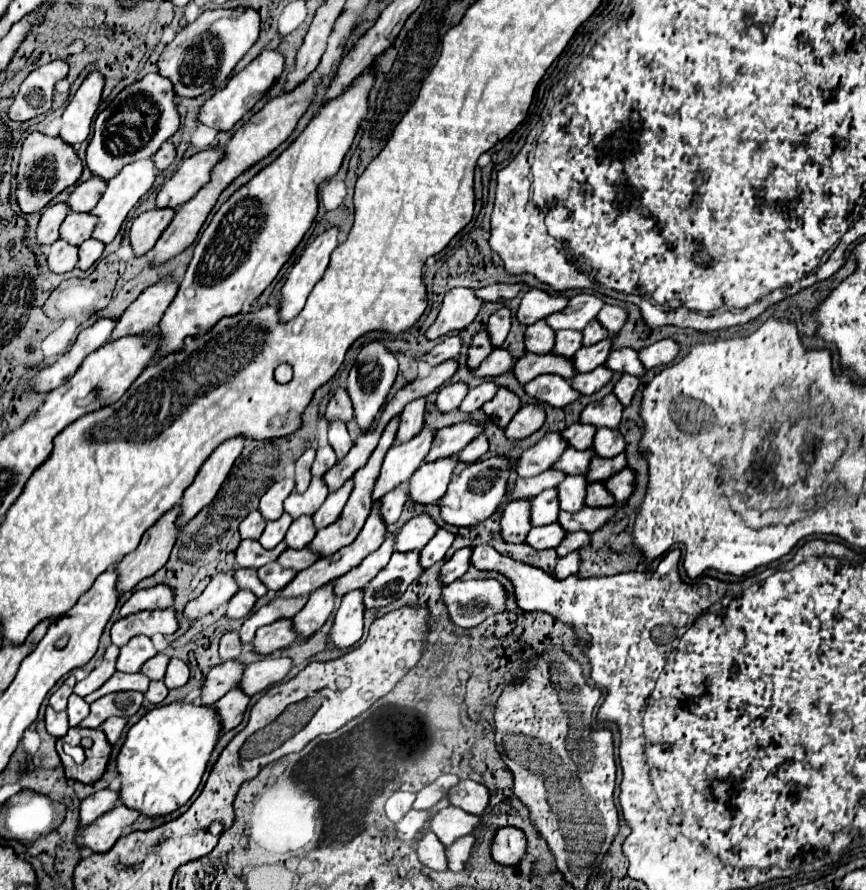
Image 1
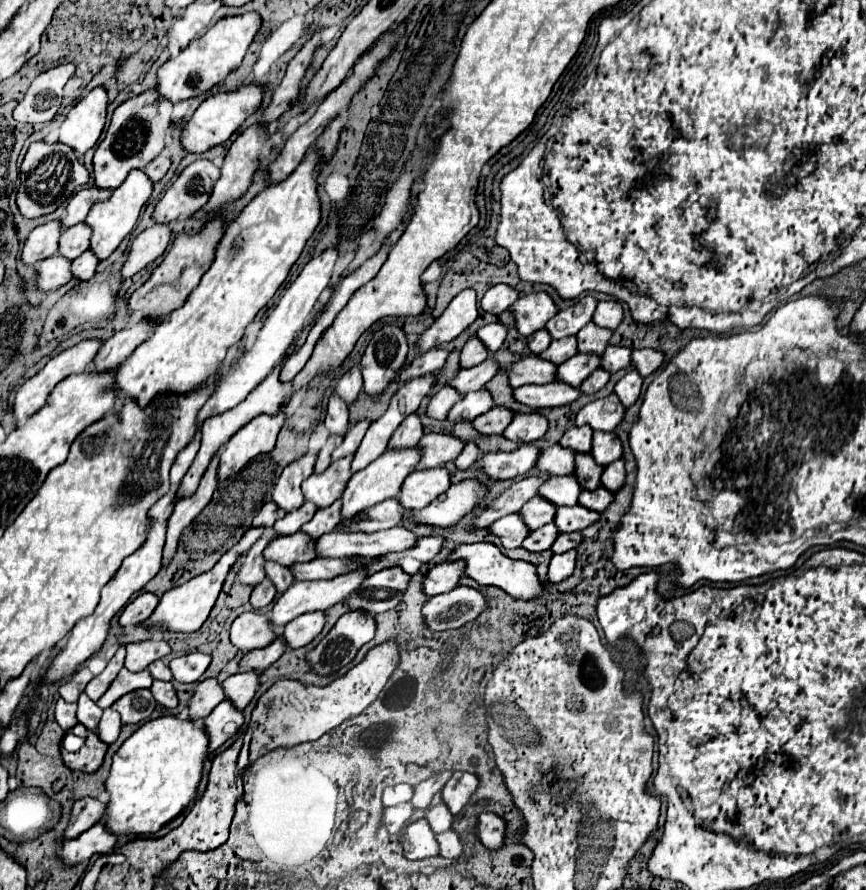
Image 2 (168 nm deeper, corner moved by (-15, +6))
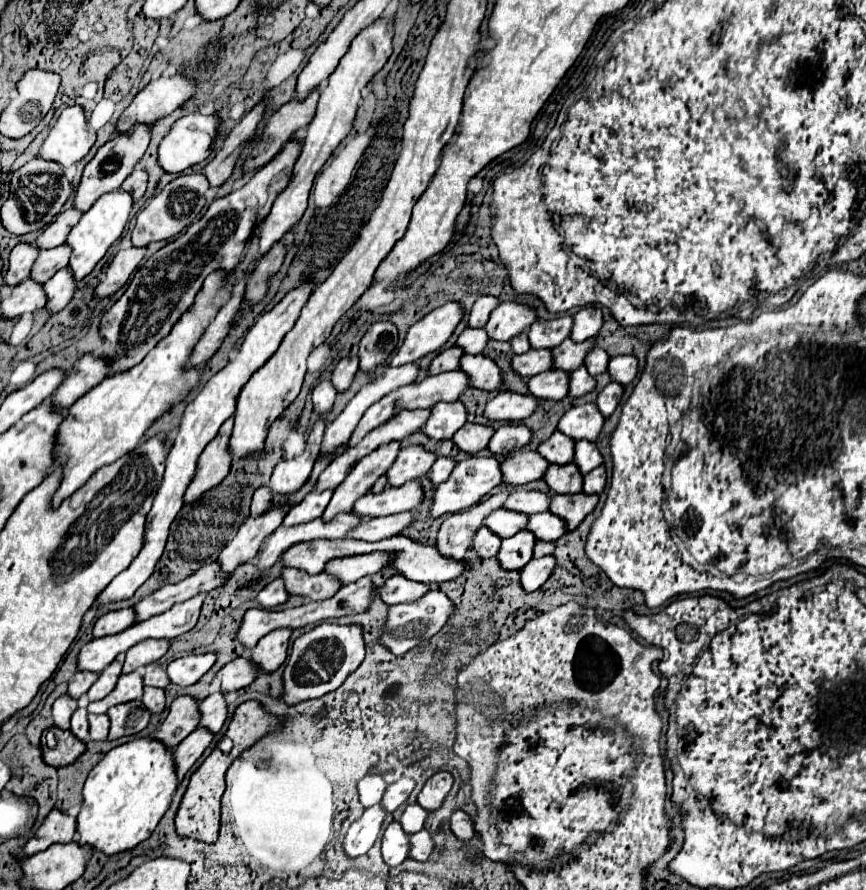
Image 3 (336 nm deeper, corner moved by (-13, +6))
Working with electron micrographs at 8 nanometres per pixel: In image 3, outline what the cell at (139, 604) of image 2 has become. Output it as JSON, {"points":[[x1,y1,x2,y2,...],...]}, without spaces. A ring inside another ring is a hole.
{"points":[[127,607,127,609,119,609,119,611,111,611,107,615,101,615,93,627,93,635,105,637,105,635,119,633,121,629,127,629,137,619,137,613,133,613,133,611,135,611,133,607]]}

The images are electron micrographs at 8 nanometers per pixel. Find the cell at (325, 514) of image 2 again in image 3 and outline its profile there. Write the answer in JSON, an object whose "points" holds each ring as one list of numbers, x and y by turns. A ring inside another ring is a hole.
{"points":[[389,441,389,443,381,445,379,449,375,449,373,453,365,455,353,467,353,471,347,475,347,479,335,489,335,493,333,493,325,513,321,515,321,519,331,521,339,513,351,513,357,497,363,497,373,487,377,477,383,475,393,465,399,451,401,451,401,443]]}

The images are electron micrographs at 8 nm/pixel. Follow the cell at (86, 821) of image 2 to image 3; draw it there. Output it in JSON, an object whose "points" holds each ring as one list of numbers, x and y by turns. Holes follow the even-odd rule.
{"points":[[53,809,47,815,47,819,43,821,43,825,39,827,39,831,35,833,35,837,31,837,27,841,27,845,21,849,21,853,17,857,35,855,39,851,45,851,53,843,69,843,75,839,75,835,77,835,75,817,67,815,65,811]]}

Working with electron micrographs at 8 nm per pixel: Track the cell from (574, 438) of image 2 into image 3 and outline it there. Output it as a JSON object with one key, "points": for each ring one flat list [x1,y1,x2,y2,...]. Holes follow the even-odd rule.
{"points":[[555,431,549,441,545,441,539,449,537,449,549,463,557,463,557,465,565,465,571,463,575,457,575,441,567,435,563,435,561,431]]}

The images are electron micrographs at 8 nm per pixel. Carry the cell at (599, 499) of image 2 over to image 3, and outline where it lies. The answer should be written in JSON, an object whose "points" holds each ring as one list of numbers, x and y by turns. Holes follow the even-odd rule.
{"points":[[585,493,555,495,551,511,557,513,557,517,565,517,565,521,569,521,569,529,575,529,595,509,597,501,599,501,597,495]]}

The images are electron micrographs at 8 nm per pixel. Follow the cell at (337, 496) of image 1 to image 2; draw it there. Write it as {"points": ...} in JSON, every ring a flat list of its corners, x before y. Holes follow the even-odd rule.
{"points":[[413,447,413,449,393,449,393,451,385,451,377,461,367,465,363,471,355,473,349,481,343,497,341,497,341,501,343,501,343,511,341,511,343,519,355,517,355,513,361,513,371,505,377,505,385,499,395,497,395,493,399,493,405,477,409,473,413,473,419,459,421,459,421,455,419,455,417,447]]}

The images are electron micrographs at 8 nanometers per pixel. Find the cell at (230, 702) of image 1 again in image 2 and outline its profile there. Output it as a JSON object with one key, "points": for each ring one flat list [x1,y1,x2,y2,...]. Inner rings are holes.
{"points":[[231,701,219,703,217,709,203,721,203,729,207,729,207,737,209,737,207,751,211,753,217,747,221,747,229,737,237,733,241,725,243,725,243,711,235,709]]}

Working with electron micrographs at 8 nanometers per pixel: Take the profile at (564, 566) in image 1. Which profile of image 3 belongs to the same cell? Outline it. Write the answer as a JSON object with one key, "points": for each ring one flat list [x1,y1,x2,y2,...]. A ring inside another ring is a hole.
{"points":[[545,555,541,559,533,559,529,561,529,565,525,565,521,569,521,585,525,591,535,591,539,589,553,573,557,561,553,555]]}

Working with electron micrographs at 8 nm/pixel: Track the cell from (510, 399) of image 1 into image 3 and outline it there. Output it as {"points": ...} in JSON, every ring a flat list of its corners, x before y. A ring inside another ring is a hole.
{"points":[[465,423,455,435,453,435,453,441,455,445,461,447,461,451,467,451,467,453,477,453,481,449,485,449,489,445,489,439,491,435,495,433,493,427,489,425,479,425,479,423]]}

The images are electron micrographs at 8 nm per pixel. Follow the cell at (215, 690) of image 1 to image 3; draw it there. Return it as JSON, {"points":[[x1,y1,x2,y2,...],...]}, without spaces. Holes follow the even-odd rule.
{"points":[[191,695,177,697,169,707,169,717,153,735,159,741,167,741,169,747,177,747,201,721,199,701]]}

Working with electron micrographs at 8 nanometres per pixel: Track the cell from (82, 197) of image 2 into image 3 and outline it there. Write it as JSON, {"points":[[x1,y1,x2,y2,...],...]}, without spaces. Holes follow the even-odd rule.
{"points":[[71,207,71,209,65,209,63,213,59,213,43,231,43,235,35,241,39,249,51,249,51,247,57,247,57,245,63,245,71,227,77,225,77,221,83,217,83,211]]}

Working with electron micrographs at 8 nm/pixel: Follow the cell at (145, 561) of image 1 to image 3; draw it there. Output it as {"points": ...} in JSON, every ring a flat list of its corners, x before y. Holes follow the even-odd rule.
{"points":[[229,417,221,425,217,437,199,455,197,471,193,475,193,481,189,483,189,489,185,491,185,507,191,507,193,501,197,501,205,491,213,489,217,483,221,483,223,477,227,477,231,467,231,455,227,447,231,427,233,427,233,417]]}

